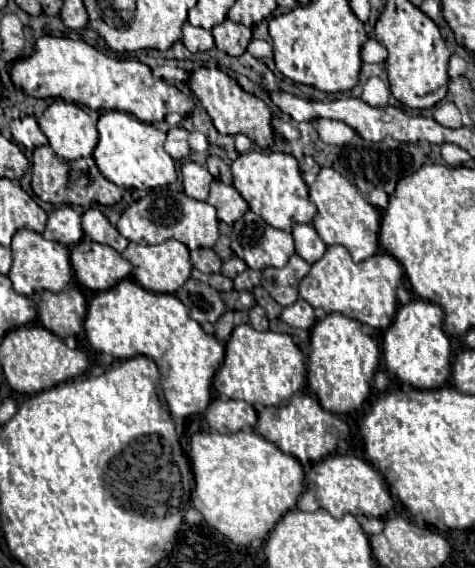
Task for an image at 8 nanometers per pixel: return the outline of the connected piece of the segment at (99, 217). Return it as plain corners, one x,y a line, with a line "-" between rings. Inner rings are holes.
87,210
83,214
83,232
93,240
93,242
99,242
99,244
107,244
111,246
113,250
117,252
123,252
129,244
127,238
123,238
115,226
99,212
99,210

